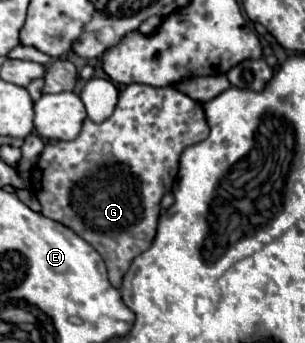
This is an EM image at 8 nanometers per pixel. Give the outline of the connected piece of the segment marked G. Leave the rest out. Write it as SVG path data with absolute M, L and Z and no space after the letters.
M128 85L120 91L118 95L118 105L112 113L110 119L102 121L102 123L94 123L90 119L84 121L84 127L80 131L80 135L74 139L74 141L58 141L58 143L46 143L44 145L44 151L40 155L40 159L36 161L36 165L32 167L30 171L30 183L32 183L32 189L34 189L34 195L38 197L40 205L42 205L42 215L48 217L48 219L54 219L66 227L70 227L76 235L80 235L84 241L88 241L104 259L106 267L108 267L108 277L110 277L110 283L118 289L120 283L122 283L122 277L124 273L128 271L132 259L136 255L140 255L142 251L146 251L156 235L156 225L158 225L158 215L160 215L160 199L162 195L166 193L166 185L168 189L172 189L174 181L176 181L176 175L178 175L178 159L180 159L180 153L184 151L184 147L188 145L194 145L194 143L200 143L208 137L208 123L206 123L206 115L204 115L204 109L198 101L190 99L186 93L178 91L176 87L150 87L150 85Z

